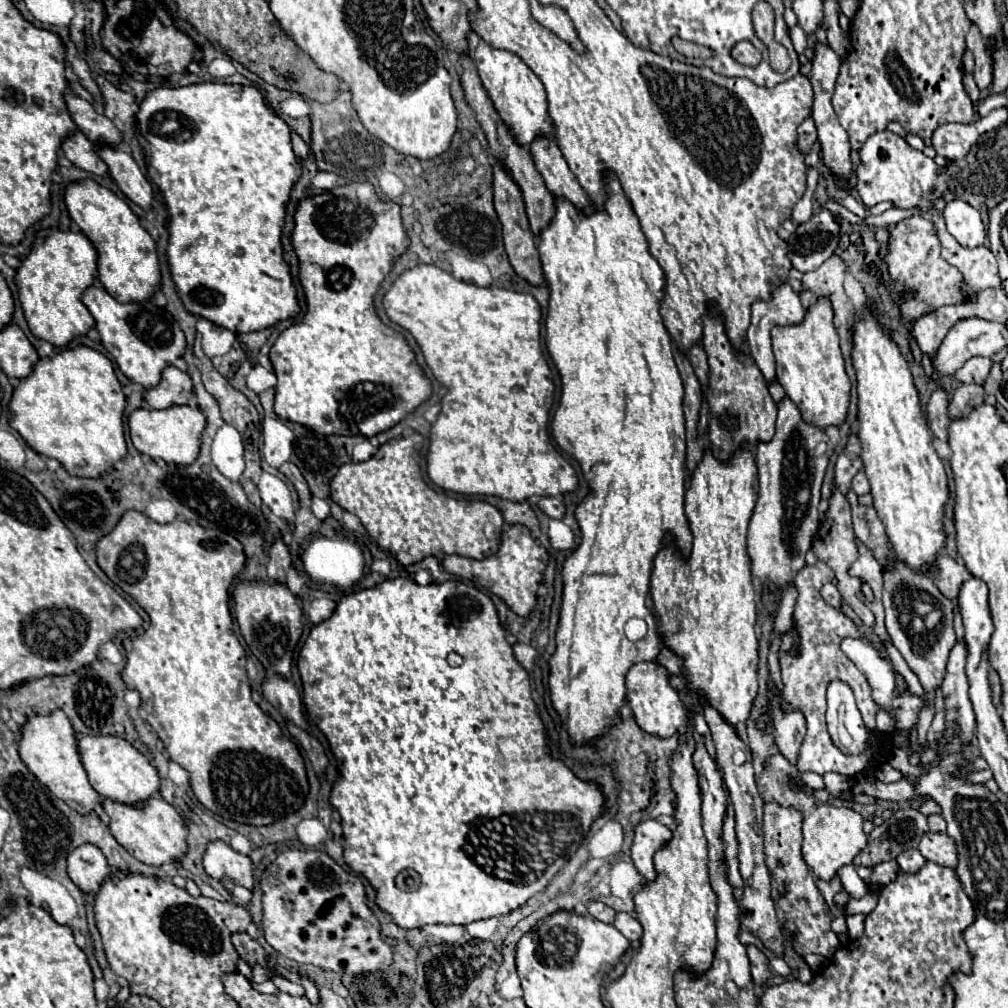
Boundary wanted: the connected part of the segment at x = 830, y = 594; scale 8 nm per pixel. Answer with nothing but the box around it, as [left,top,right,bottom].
[822,583,846,607]

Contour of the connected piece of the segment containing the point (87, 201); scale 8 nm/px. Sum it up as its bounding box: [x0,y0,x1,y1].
[64,179,160,303]

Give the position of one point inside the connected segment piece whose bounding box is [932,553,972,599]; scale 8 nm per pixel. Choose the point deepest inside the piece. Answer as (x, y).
(950, 574)

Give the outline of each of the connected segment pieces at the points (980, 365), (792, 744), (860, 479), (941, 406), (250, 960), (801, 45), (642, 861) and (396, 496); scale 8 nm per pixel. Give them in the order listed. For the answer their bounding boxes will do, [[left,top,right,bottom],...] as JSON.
[[956,357,992,385],[774,713,806,765],[852,471,870,495],[928,389,950,441],[232,933,266,967],[790,25,806,55],[632,821,672,879],[330,433,502,565]]

